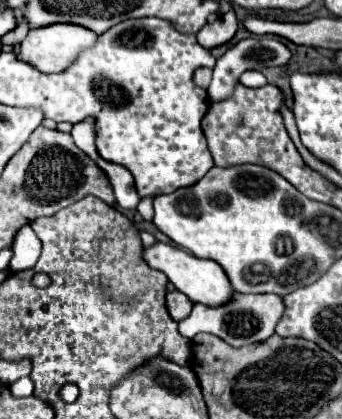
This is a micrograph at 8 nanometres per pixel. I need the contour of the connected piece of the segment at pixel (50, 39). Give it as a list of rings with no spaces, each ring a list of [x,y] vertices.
[[[72,24],[48,26],[44,30],[30,30],[26,40],[22,40],[18,58],[42,74],[52,74],[64,70],[80,50],[96,42],[92,30],[84,30]]]

